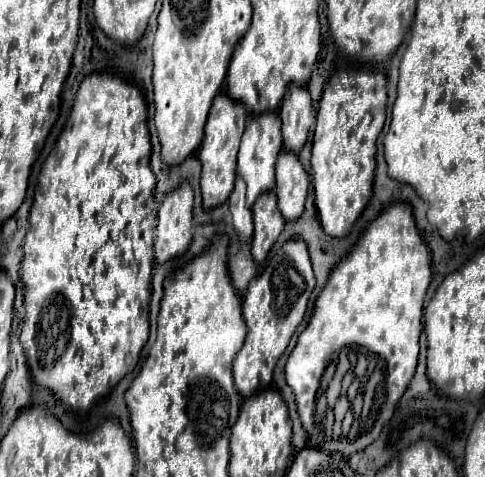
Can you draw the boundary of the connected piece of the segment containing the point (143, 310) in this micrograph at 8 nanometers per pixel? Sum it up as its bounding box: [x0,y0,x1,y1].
[19,74,157,412]

